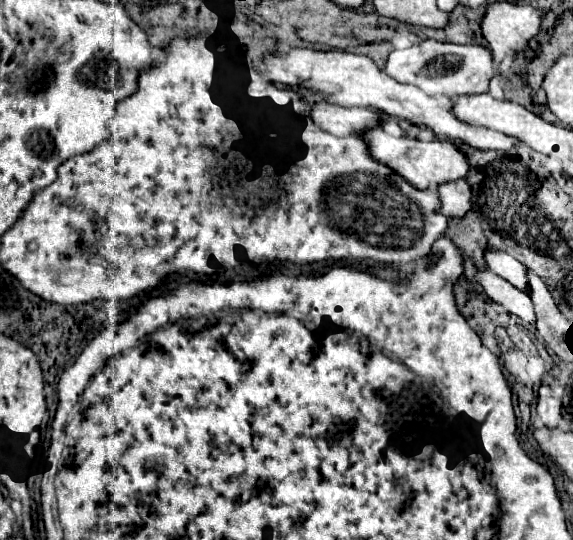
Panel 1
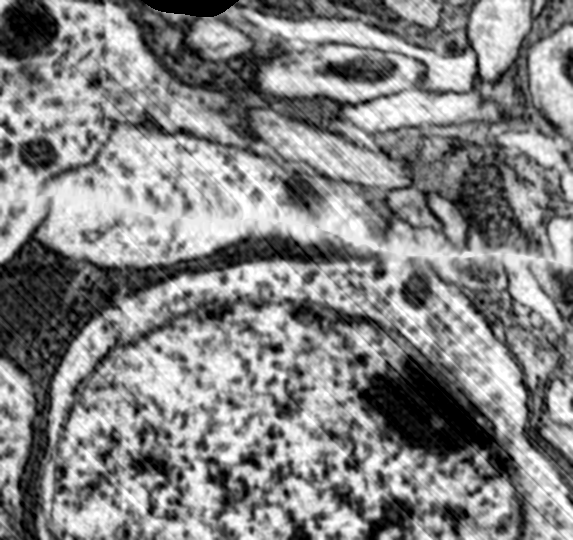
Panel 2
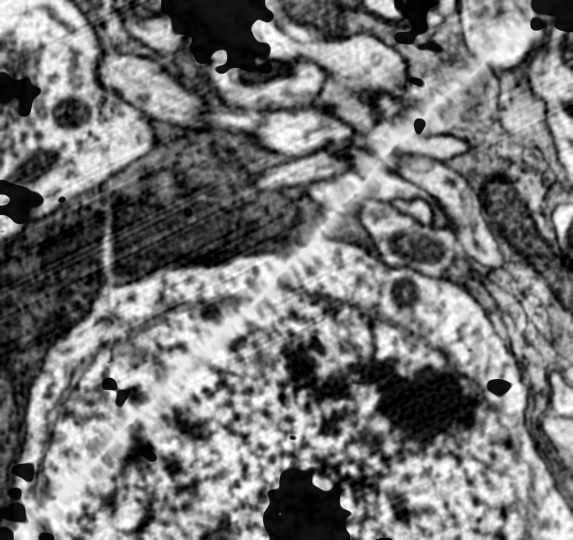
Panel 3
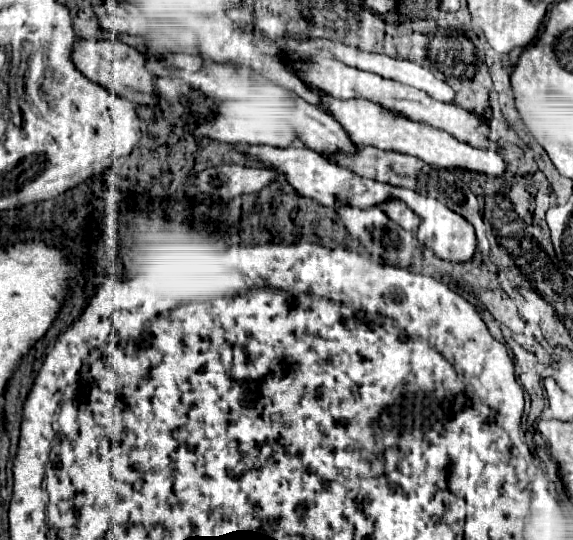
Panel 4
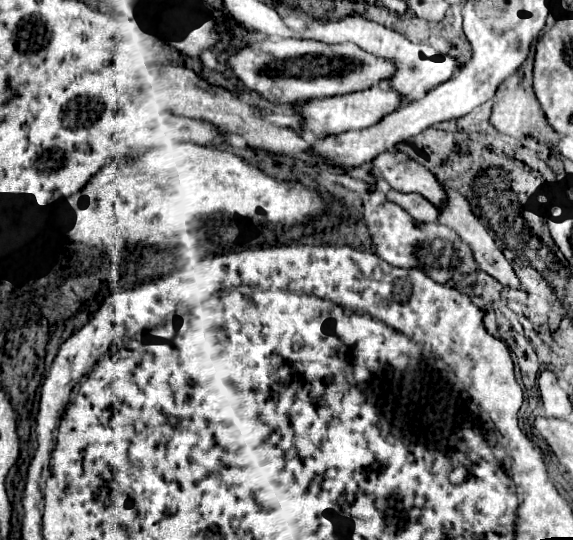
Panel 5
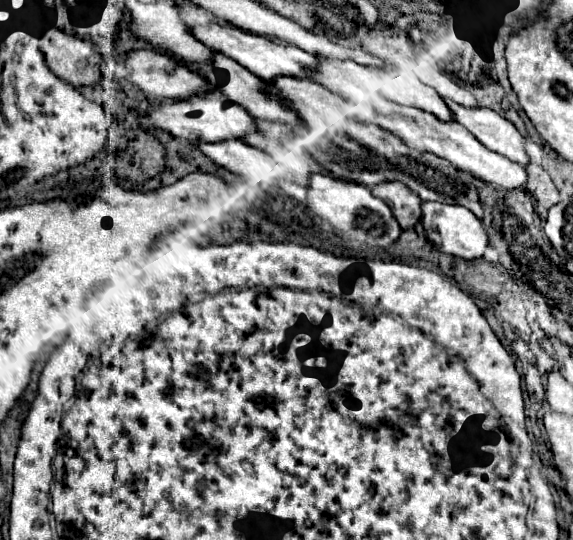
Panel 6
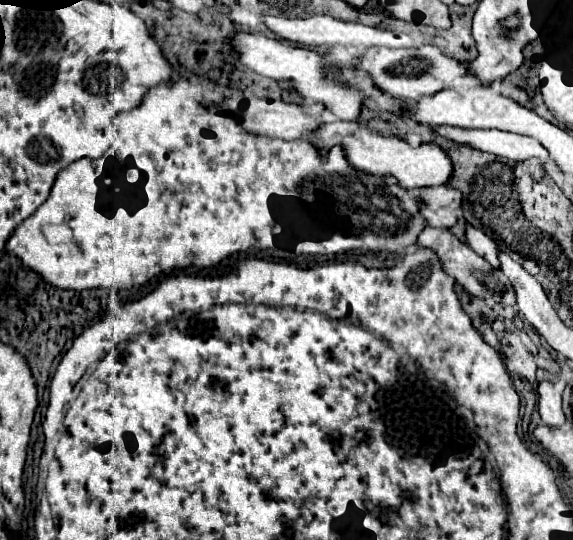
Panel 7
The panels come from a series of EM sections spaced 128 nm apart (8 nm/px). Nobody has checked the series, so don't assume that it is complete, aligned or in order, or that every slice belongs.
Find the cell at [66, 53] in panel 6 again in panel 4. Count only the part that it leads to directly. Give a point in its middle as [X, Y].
[121, 69]

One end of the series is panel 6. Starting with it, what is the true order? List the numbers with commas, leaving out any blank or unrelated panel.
6, 4, 3, 5, 2, 7, 1

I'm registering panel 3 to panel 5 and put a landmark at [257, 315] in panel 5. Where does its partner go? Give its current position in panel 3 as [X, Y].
[262, 315]

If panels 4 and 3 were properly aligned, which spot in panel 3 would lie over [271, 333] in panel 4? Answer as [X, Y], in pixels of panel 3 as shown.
[275, 329]

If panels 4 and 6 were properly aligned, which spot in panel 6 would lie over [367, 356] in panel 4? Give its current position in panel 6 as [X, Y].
[371, 353]

